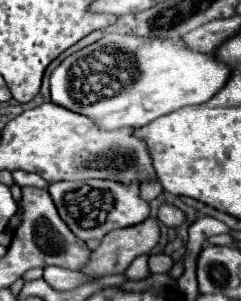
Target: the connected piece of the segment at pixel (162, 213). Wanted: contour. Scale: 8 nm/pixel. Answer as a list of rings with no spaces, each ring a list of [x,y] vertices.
[[[161,202],[157,218],[159,218],[159,220],[165,224],[165,226],[179,226],[179,224],[183,222],[183,212],[181,212],[179,208],[175,208],[173,204]]]

